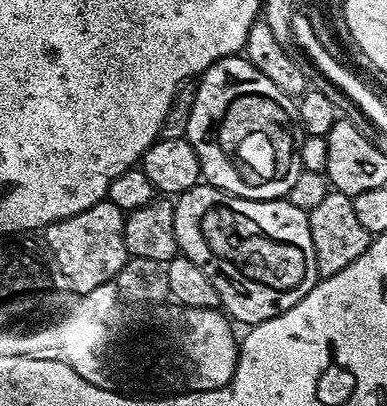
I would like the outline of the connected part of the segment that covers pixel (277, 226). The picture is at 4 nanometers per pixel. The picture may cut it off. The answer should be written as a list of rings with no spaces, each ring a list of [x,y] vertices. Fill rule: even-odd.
[[[200,182],[177,197],[174,213],[181,255],[187,256],[200,268],[208,284],[219,295],[225,315],[239,325],[253,326],[268,318],[276,318],[280,313],[296,306],[296,302],[303,300],[320,279],[316,270],[316,254],[312,250],[309,215],[292,206],[289,198],[245,200],[239,196],[229,196],[227,192]]]

